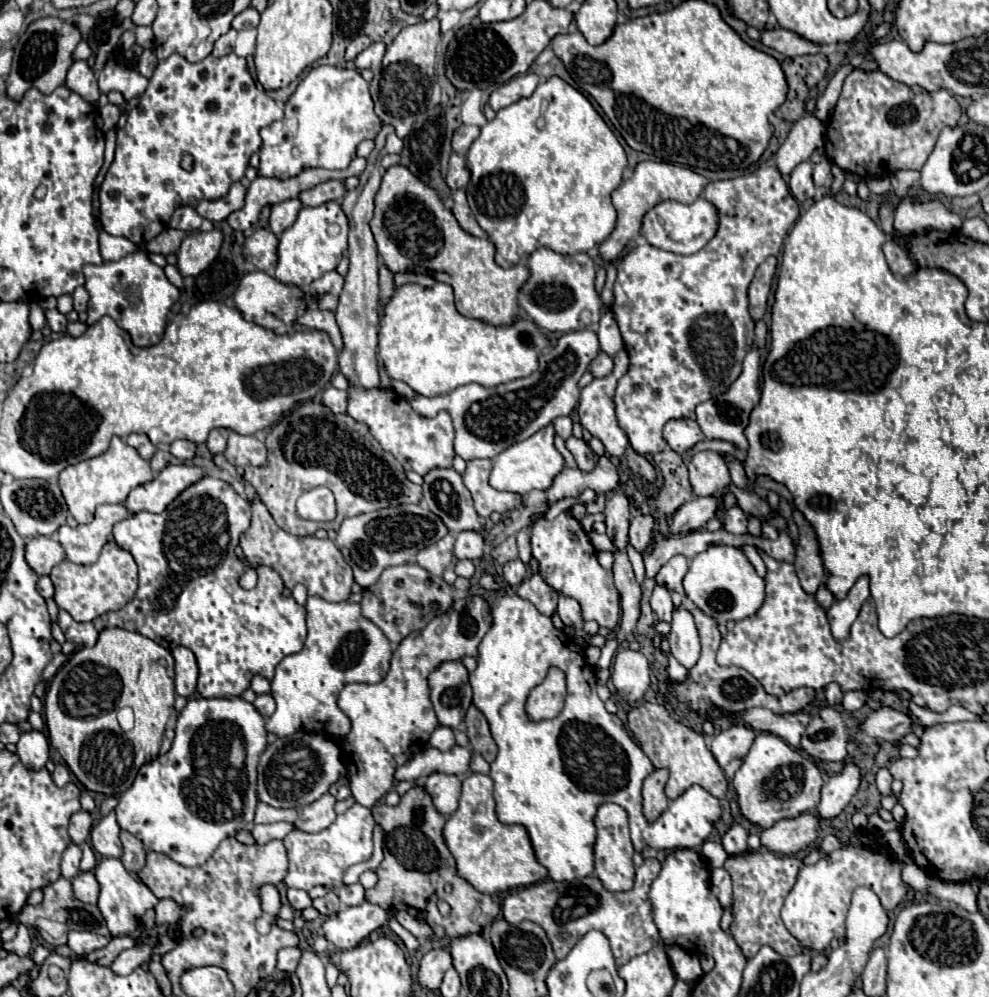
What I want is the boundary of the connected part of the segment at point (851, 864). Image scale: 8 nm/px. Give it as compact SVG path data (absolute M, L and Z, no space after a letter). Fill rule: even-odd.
M842 828L838 830L836 834L840 838L842 848L830 852L828 856L824 856L822 860L818 860L816 864L812 866L804 866L800 868L798 872L798 880L794 884L794 888L790 890L790 894L786 896L786 902L782 906L782 920L788 928L788 932L806 948L806 950L812 950L812 952L824 952L830 942L836 938L840 942L844 942L844 928L846 928L846 916L848 916L848 904L850 904L850 898L852 898L852 892L858 888L858 886L866 886L870 888L878 898L880 898L880 904L884 906L884 910L892 912L894 908L898 908L900 902L906 900L908 896L908 884L904 884L902 880L902 862L896 860L892 854L888 854L884 850L884 846L876 844L876 846L854 846L850 844L852 840L852 830L848 828Z

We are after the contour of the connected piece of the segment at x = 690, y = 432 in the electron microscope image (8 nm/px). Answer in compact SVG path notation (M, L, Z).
M678 418L678 420L670 420L664 426L664 440L668 442L668 446L674 452L684 454L696 442L704 440L704 434L700 432L700 426L696 424L696 420L692 420L692 418Z

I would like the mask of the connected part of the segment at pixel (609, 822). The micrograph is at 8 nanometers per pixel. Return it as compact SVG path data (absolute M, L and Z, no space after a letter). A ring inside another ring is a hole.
M600 804L594 816L596 824L596 844L594 844L594 870L596 876L602 880L606 890L630 890L634 884L635 869L632 864L634 846L630 842L630 828L628 828L628 812L618 804Z

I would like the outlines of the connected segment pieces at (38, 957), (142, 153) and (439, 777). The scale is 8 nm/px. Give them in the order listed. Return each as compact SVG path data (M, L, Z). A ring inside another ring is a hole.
M42 945L37 946L33 953L31 954L31 958L34 961L34 968L29 973L29 979L34 980L38 976L38 971L43 964L44 960L49 956L51 951L43 947Z
M234 52L222 58L208 56L196 64L190 64L180 54L172 54L158 62L140 104L128 114L126 124L118 130L116 154L98 192L100 222L104 230L112 236L146 244L168 226L170 216L180 204L196 206L204 198L224 198L230 184L244 176L250 156L260 150L260 130L282 118L284 110L266 96L264 90L256 88L246 68L246 60L238 58ZM182 154L194 158L192 170L182 168Z
M434 772L426 778L424 788L432 796L432 802L440 814L448 816L458 808L458 798L460 798L460 778L458 776Z

